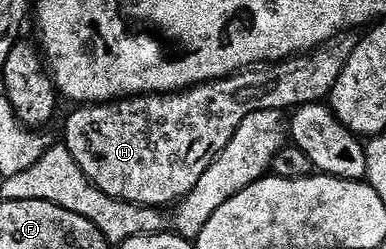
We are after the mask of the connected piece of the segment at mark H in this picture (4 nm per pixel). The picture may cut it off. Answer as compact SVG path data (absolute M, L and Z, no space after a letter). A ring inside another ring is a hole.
M343 32L329 38L305 54L296 54L273 64L255 64L245 70L237 70L235 74L213 78L211 82L198 82L185 90L171 90L168 94L132 94L109 102L75 105L62 126L61 141L68 152L72 152L72 160L76 160L80 172L84 172L100 192L113 198L123 198L125 202L135 202L137 206L169 207L192 192L192 184L200 180L204 168L208 168L224 144L232 140L232 132L240 128L240 120L244 120L244 116L254 110L286 112L295 106L323 101L332 84L336 84L336 76L340 76L352 52L356 38L350 34L353 33Z

